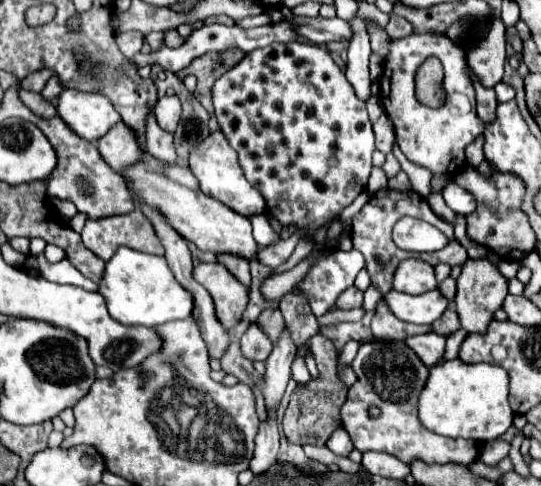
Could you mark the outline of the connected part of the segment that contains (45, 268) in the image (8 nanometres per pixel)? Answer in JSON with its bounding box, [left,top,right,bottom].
[35,254,97,292]

